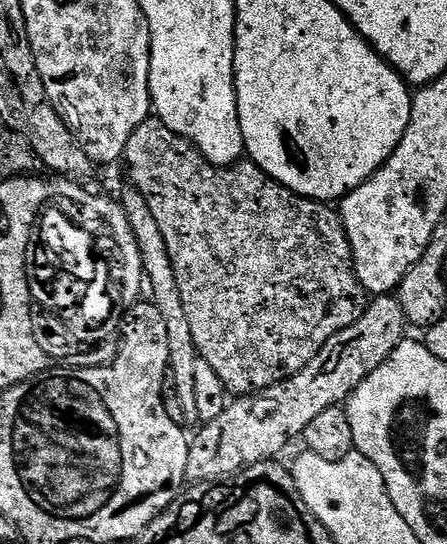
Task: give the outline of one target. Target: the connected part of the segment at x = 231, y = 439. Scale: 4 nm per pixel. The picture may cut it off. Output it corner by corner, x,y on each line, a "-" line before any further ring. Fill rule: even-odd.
397,295
373,297
364,314
328,342
300,370
284,383
274,384
248,396
233,399
220,417
207,421
202,430
191,439
188,467
185,470
189,483
209,483
233,476
249,465
277,457
292,440
305,433
309,423
324,410
341,405
351,393
407,339
406,315

